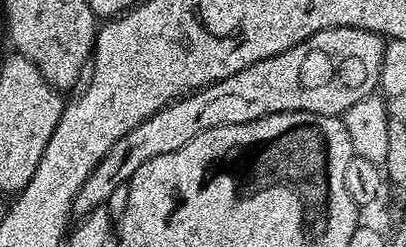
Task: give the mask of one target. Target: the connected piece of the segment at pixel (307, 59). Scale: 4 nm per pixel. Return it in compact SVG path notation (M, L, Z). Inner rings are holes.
M333 27L309 35L309 39L289 47L283 53L273 55L269 59L261 59L245 67L245 71L237 71L237 75L229 75L223 81L206 85L204 89L197 89L194 93L180 97L161 111L157 111L148 121L142 121L137 127L133 127L133 131L121 135L117 143L113 143L113 147L104 155L101 163L97 163L89 179L85 179L81 191L77 191L71 204L72 214L86 215L95 209L104 208L109 195L113 195L118 185L130 182L131 176L137 171L137 167L141 167L141 163L149 163L149 159L157 155L169 155L169 151L177 151L177 147L185 147L185 143L189 143L189 139L197 139L201 131L209 131L222 125L249 123L274 113L320 113L326 117L346 113L349 107L353 107L353 103L376 92L384 46L384 38L377 33L366 33L363 29L353 27Z

